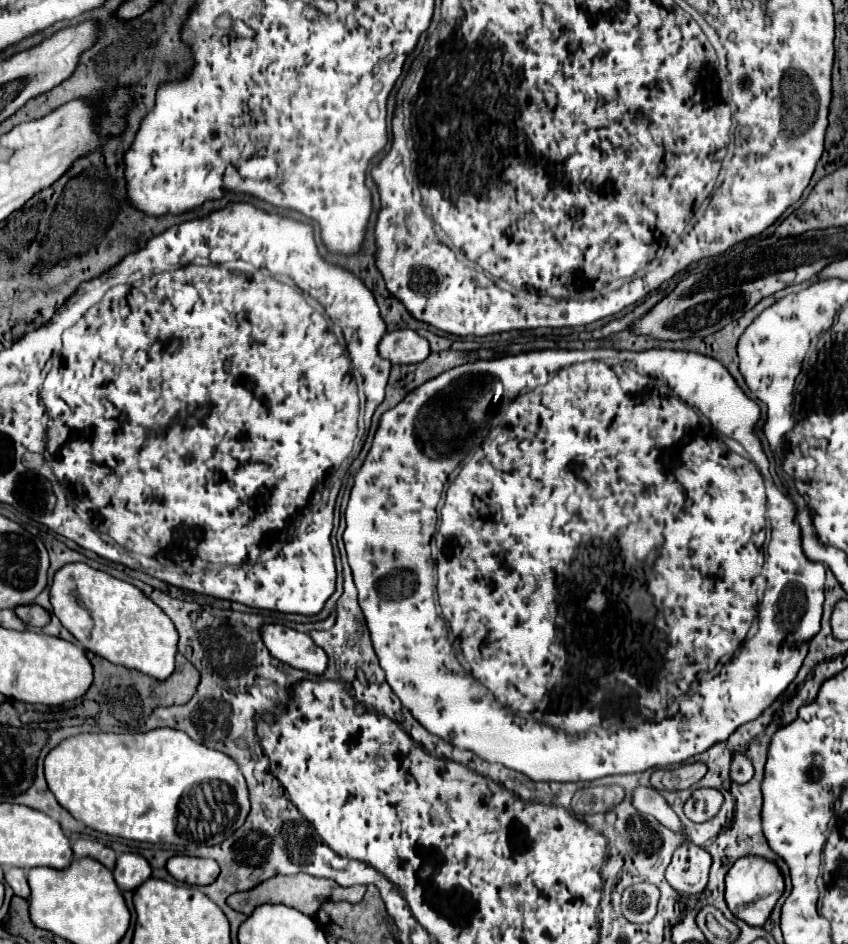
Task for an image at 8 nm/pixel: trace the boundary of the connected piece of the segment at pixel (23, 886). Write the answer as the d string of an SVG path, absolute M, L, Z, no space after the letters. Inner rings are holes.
M8 868L4 872L4 880L10 884L10 888L14 890L16 896L20 896L20 898L28 898L30 896L30 888L28 888L28 882L26 882L26 870Z

